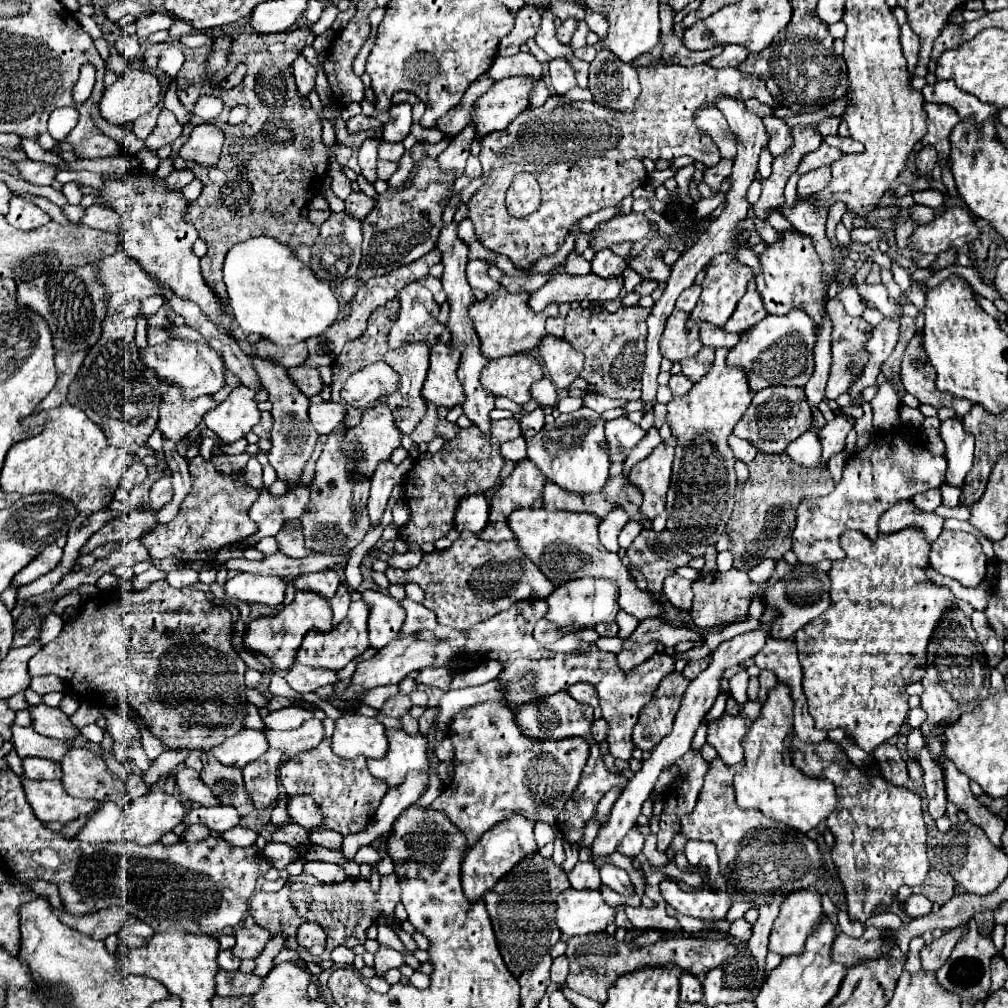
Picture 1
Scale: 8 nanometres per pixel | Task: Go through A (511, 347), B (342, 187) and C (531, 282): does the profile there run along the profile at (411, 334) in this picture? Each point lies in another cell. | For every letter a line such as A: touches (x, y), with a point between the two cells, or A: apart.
A: apart
B: apart
C: apart

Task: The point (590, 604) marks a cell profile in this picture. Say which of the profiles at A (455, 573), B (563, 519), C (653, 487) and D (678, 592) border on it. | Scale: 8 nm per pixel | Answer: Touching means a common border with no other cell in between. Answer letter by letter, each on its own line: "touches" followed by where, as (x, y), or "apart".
A: touches (549, 594)
B: touches (597, 578)
C: apart
D: apart

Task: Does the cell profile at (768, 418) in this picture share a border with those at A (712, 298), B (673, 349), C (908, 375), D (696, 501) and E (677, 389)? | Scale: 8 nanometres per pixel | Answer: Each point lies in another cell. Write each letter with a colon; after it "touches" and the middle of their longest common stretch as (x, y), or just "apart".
A: apart
B: apart
C: apart
D: touches (743, 413)
E: apart

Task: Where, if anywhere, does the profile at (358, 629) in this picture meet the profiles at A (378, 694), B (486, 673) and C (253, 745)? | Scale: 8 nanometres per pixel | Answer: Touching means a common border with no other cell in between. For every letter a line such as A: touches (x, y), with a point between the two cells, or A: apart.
A: apart
B: apart
C: apart

